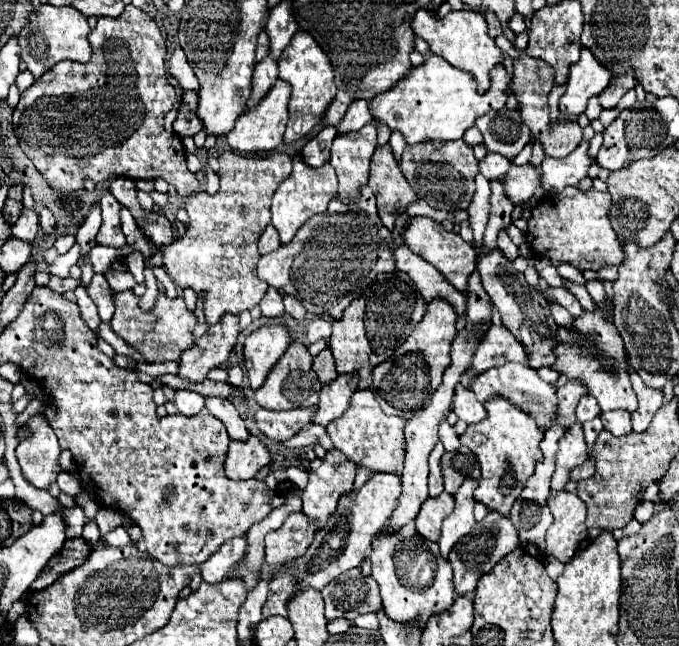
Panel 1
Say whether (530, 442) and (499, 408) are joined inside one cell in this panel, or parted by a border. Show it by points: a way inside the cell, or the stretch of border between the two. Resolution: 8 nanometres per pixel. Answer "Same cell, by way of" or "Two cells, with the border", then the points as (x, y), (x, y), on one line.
Same cell, by way of (509, 430)

